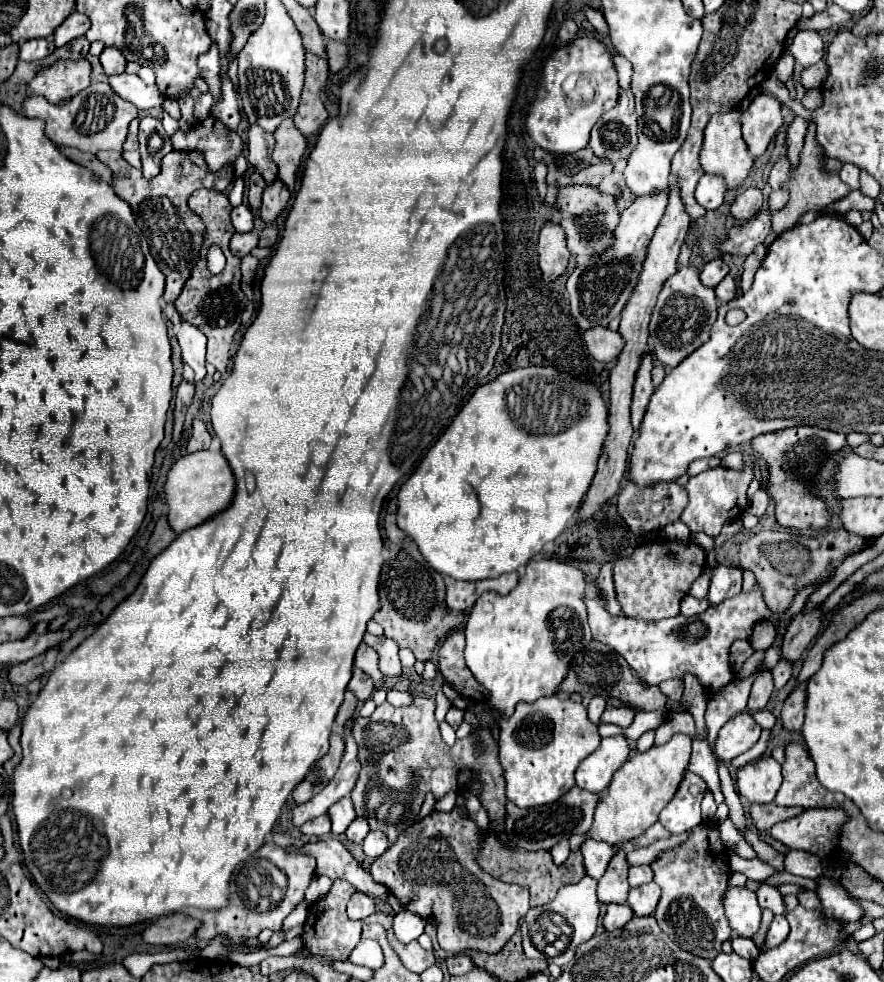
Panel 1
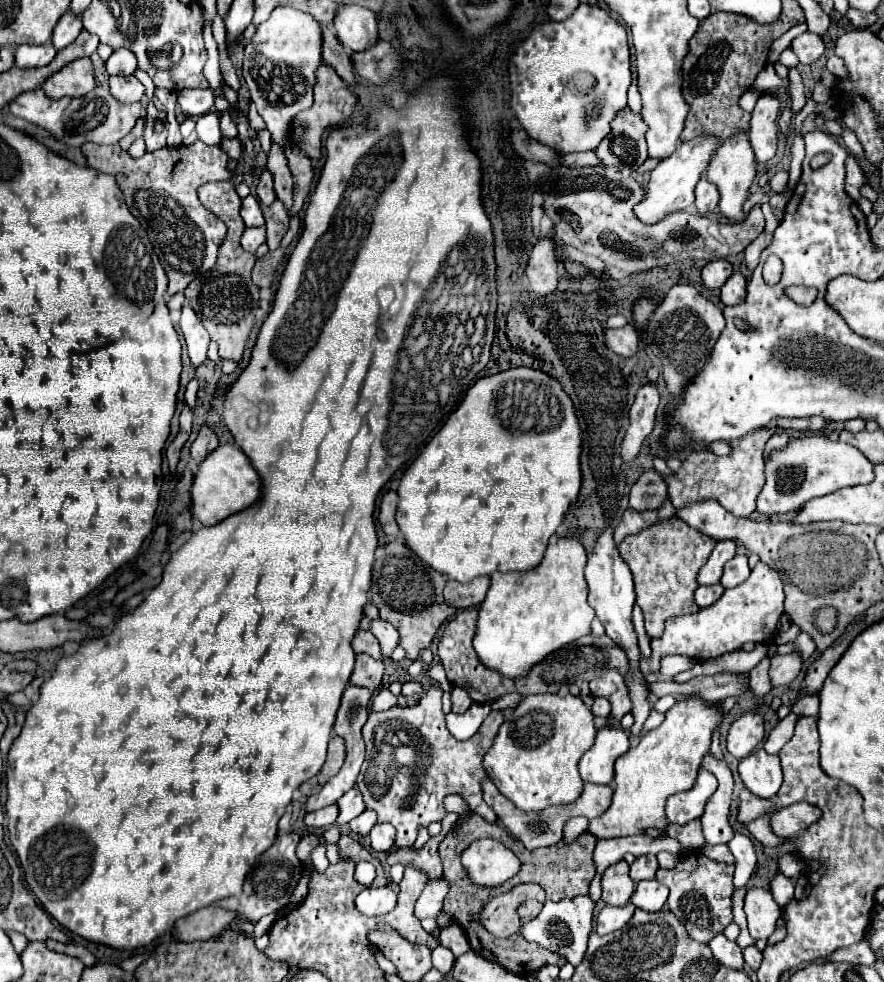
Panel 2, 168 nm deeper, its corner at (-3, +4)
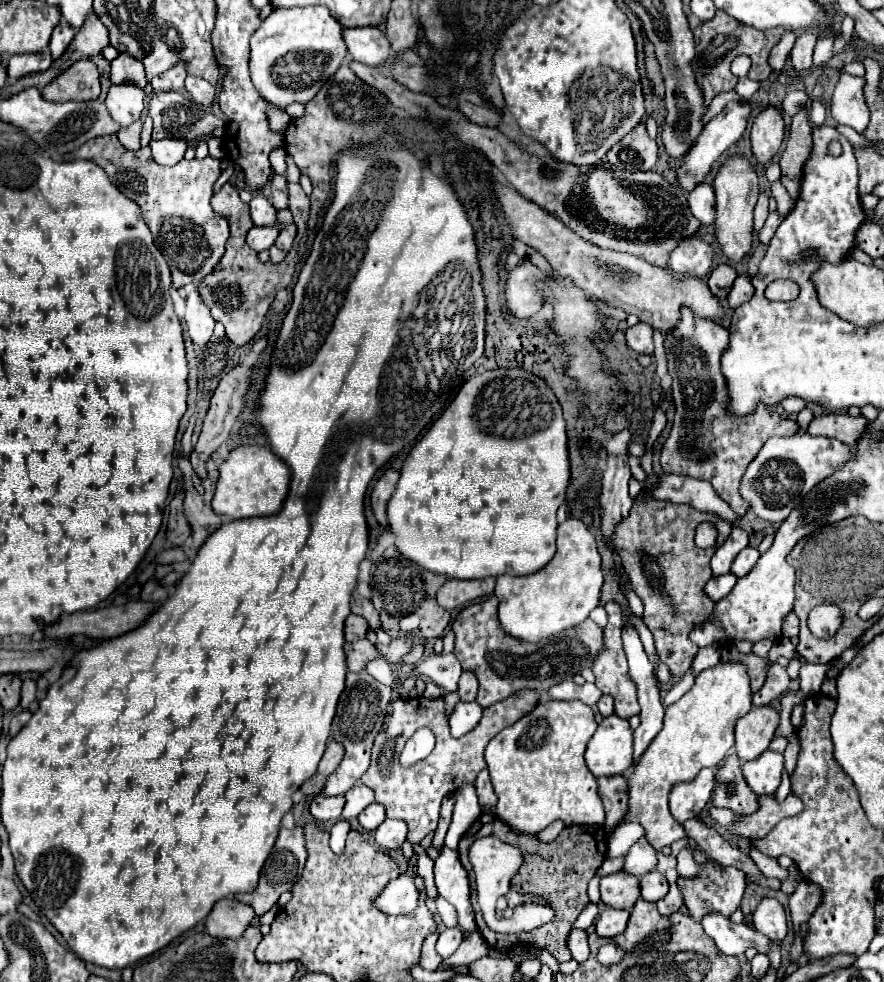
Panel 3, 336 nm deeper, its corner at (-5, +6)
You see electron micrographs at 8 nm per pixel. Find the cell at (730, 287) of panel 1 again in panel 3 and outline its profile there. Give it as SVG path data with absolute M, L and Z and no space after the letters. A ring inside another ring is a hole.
M738 276L738 278L734 280L734 286L732 286L732 290L730 290L730 294L728 294L726 300L728 300L730 308L734 310L734 308L738 308L740 304L748 302L748 300L752 298L752 294L754 294L754 286L752 286L750 278L748 278L748 276Z

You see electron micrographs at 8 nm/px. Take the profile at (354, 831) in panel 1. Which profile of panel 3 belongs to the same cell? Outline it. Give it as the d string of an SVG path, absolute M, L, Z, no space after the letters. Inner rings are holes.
M370 804L360 816L358 816L358 822L364 830L376 830L378 824L382 824L386 818L384 814L384 808L380 804Z

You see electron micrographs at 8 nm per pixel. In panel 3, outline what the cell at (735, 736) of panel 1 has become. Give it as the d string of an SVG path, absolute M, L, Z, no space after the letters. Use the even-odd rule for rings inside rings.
M770 706L752 708L746 716L736 722L736 754L740 762L756 760L764 750L778 728L778 712Z

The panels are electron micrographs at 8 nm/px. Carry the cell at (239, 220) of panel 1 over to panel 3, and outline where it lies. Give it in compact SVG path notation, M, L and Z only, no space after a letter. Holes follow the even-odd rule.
M254 194L250 202L250 218L256 226L272 226L276 222L276 210L262 194Z

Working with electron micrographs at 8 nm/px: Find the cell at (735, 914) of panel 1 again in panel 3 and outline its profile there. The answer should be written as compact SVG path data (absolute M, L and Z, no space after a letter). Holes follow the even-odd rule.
M762 898L754 910L754 928L770 940L782 940L788 932L786 914L776 898Z

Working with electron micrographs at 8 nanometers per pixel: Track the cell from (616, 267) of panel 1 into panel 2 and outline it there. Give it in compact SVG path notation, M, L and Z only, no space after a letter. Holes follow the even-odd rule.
M698 136L690 142L682 142L678 144L678 150L674 150L674 154L666 160L662 160L650 176L650 182L646 184L646 200L642 200L640 204L636 204L634 212L636 216L648 224L648 222L658 222L660 218L664 218L668 212L678 212L678 210L688 210L694 204L694 188L698 184L698 180L706 174L706 168L710 164L710 158L714 156L716 148L718 148L718 138L716 136Z

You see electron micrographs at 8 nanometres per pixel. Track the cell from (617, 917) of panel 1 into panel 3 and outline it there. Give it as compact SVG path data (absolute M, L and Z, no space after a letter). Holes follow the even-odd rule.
M606 908L606 910L598 916L598 922L596 922L596 934L598 934L598 936L606 936L606 938L618 936L620 932L624 932L626 922L628 922L628 916L630 916L628 910Z

